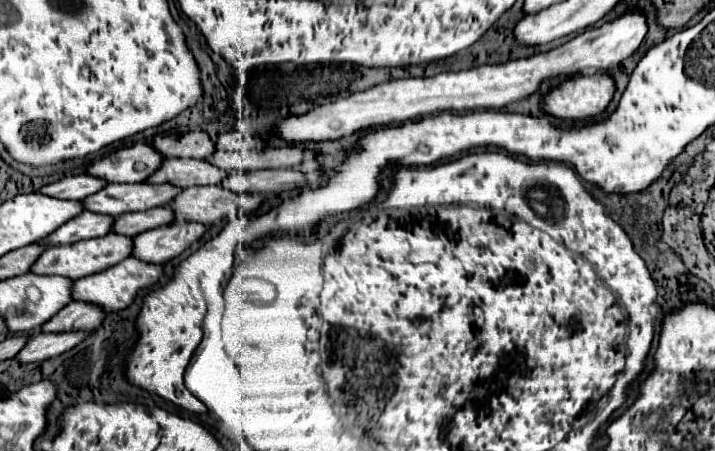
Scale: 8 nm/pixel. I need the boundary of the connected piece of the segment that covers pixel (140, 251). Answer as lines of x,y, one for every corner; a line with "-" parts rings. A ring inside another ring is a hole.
171,222
141,232
135,236
133,256
155,264
169,262
171,258
177,258
181,252
185,252
193,242
197,242
207,230
209,224
201,222

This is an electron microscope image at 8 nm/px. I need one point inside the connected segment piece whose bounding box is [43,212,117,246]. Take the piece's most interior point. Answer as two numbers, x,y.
86,225

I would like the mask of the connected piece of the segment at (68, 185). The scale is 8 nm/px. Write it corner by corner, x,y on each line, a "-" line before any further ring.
79,174
79,176
63,178
63,180
55,182
55,184
43,186
41,192
49,194
49,196
55,196
55,198
61,198
61,200
83,200
83,198
103,190
105,184
107,182
103,178
99,178
99,176

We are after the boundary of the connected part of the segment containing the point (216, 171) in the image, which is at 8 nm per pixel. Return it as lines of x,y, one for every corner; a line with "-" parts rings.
165,158
157,174
153,174
147,182
153,184
175,184
181,188
189,186
205,186
205,184
221,184
225,178
229,178
231,172
221,170
207,160
197,158

